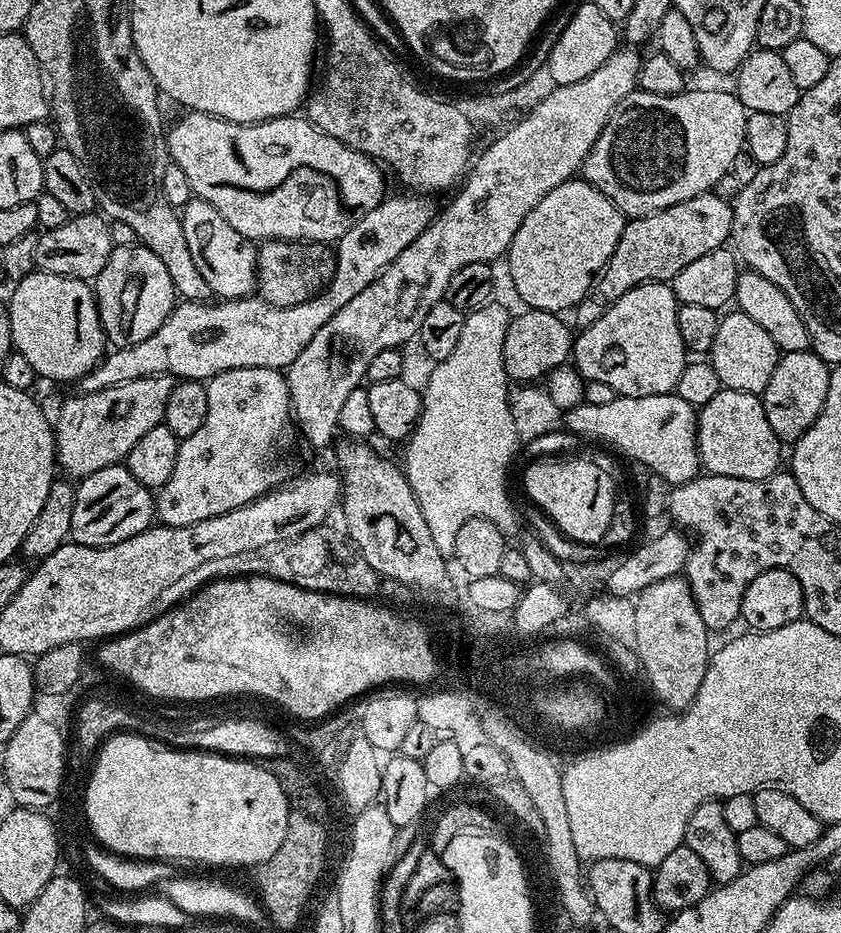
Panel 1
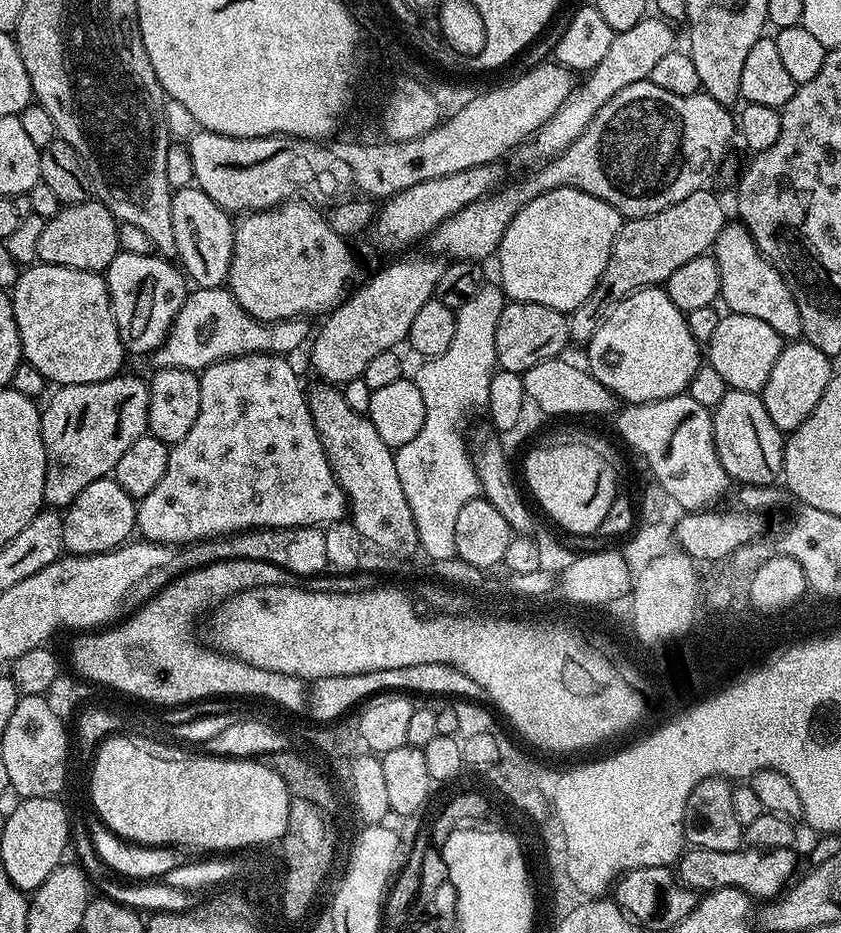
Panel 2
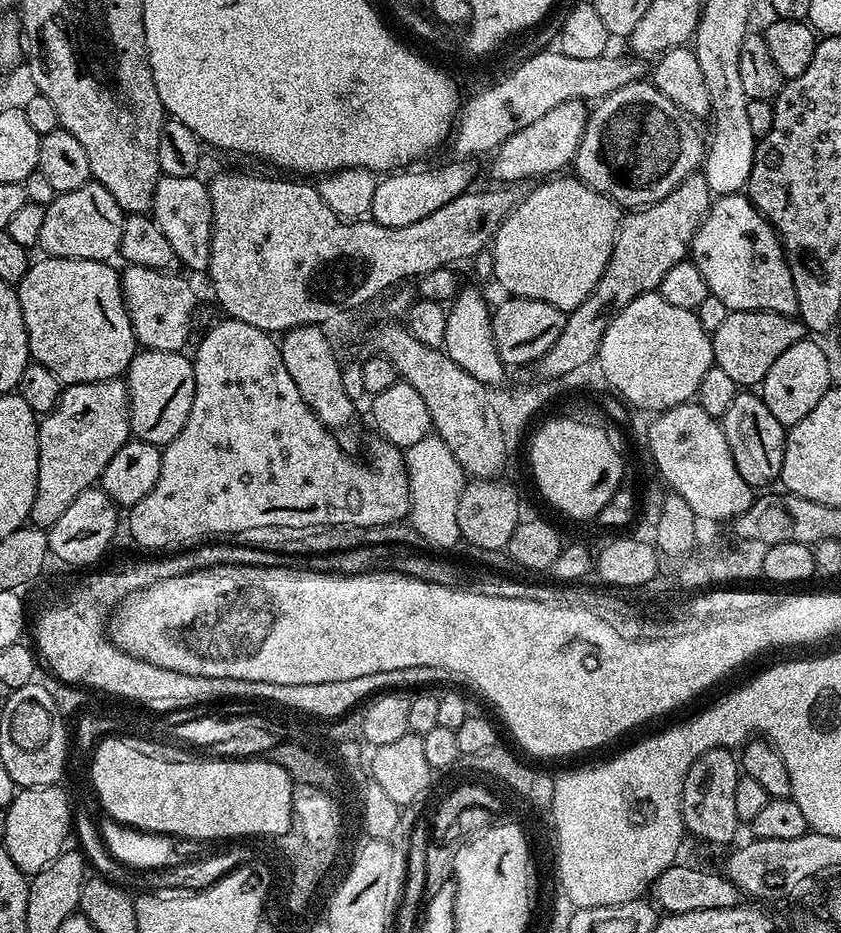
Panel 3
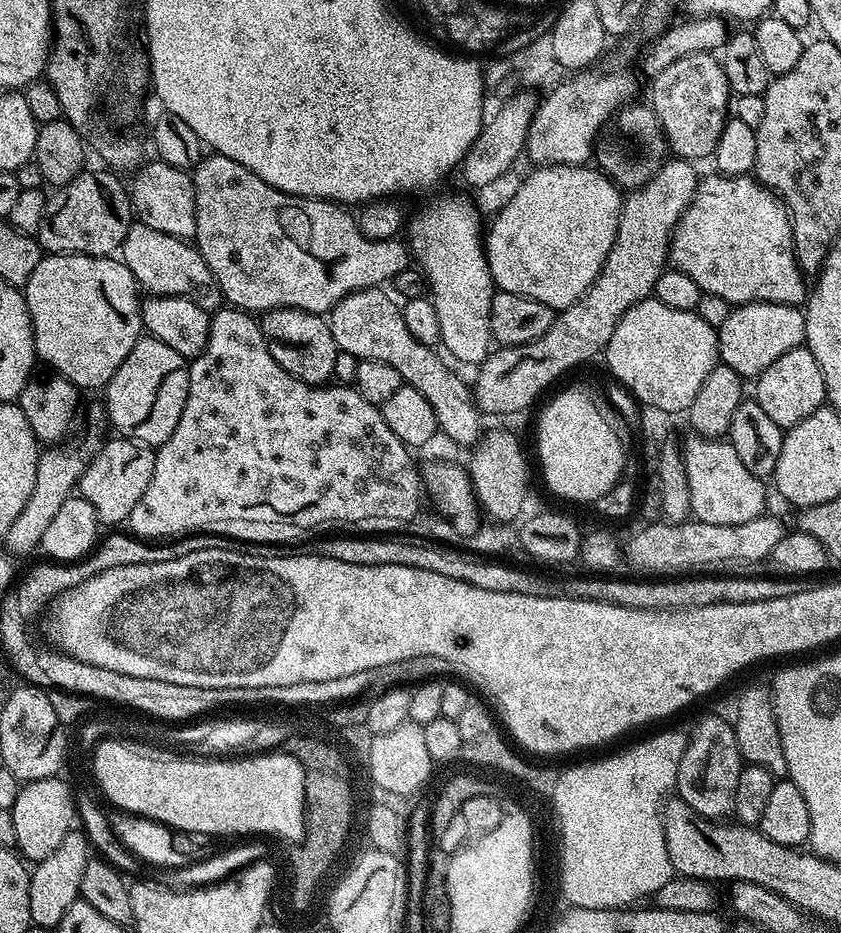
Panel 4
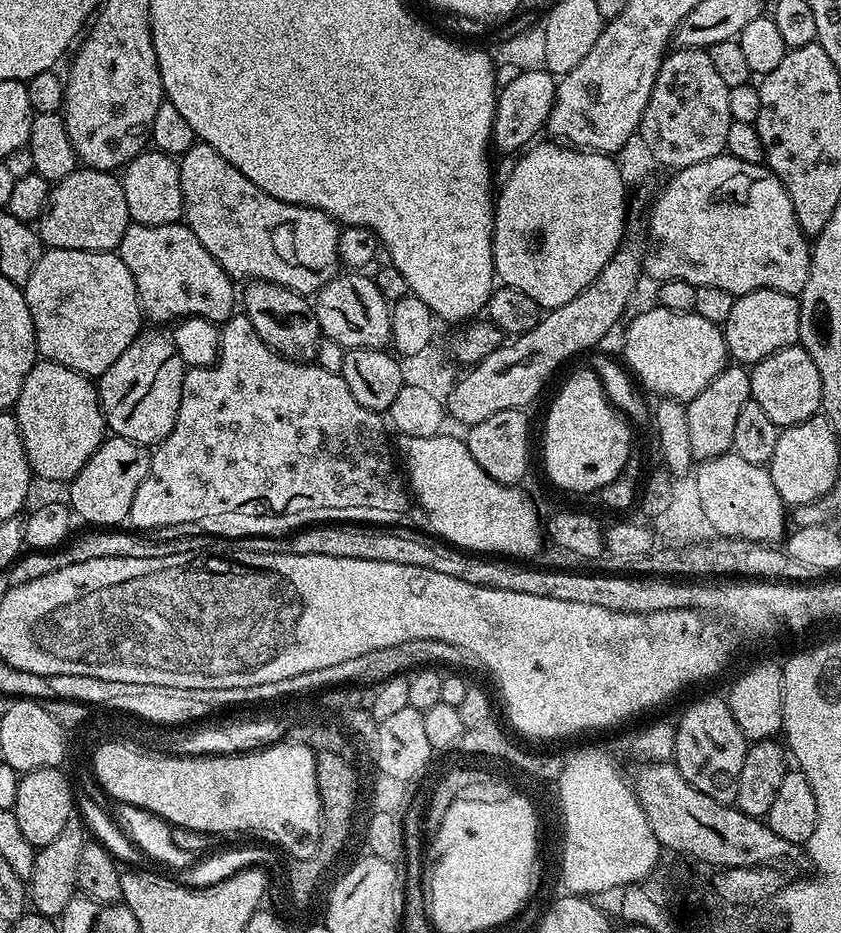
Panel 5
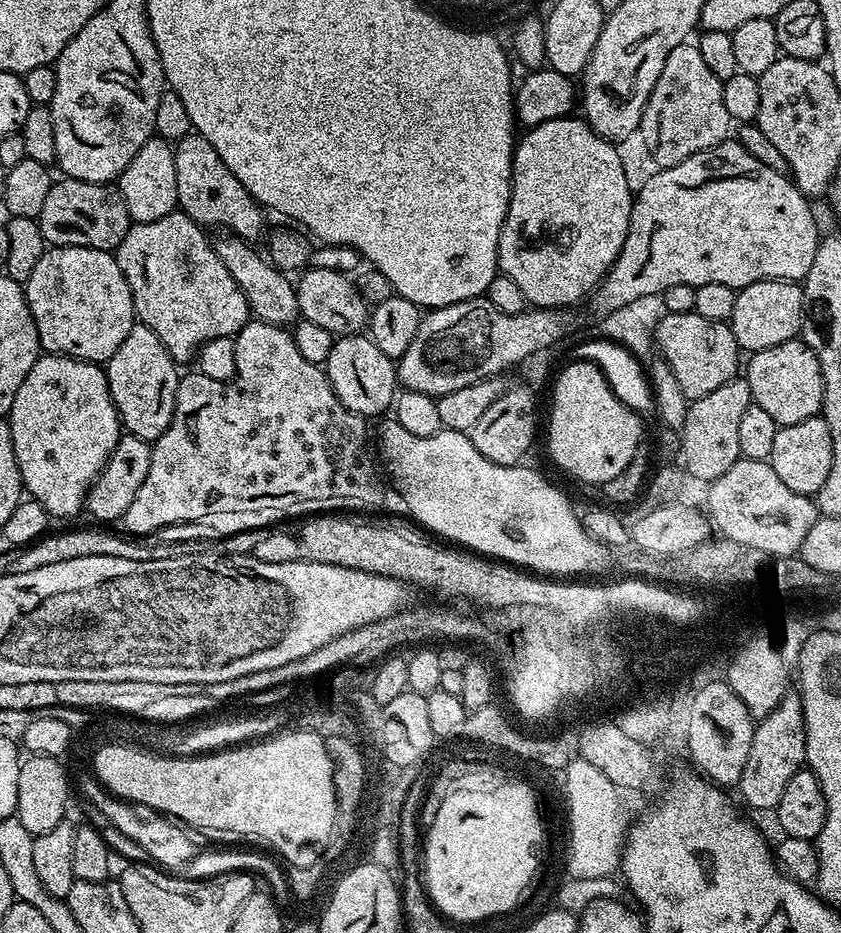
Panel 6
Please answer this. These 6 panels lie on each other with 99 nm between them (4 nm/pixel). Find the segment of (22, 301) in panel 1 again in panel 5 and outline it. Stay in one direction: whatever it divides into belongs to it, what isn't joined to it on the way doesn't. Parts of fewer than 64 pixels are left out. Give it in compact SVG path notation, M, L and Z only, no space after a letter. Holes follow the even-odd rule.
M48 248L38 258L30 282L22 285L34 322L36 351L45 360L98 378L142 331L142 309L126 262L115 251L87 252Z

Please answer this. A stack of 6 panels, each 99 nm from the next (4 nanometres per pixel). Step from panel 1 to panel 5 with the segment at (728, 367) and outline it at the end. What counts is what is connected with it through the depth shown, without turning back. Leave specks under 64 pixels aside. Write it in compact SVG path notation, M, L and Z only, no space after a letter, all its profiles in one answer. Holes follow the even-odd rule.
M754 290L736 297L730 318L722 325L729 357L744 366L757 364L762 358L783 348L791 348L800 338L800 301L778 290Z

